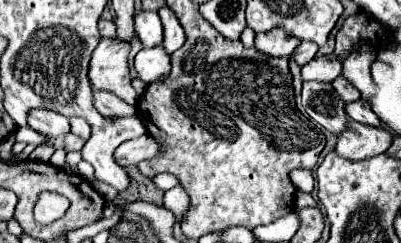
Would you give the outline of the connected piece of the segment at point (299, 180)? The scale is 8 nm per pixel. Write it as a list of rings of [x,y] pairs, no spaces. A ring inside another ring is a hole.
[[[294,169],[294,171],[290,173],[290,179],[292,179],[292,183],[294,183],[300,191],[310,193],[310,191],[314,189],[314,175],[312,175],[310,169]]]

